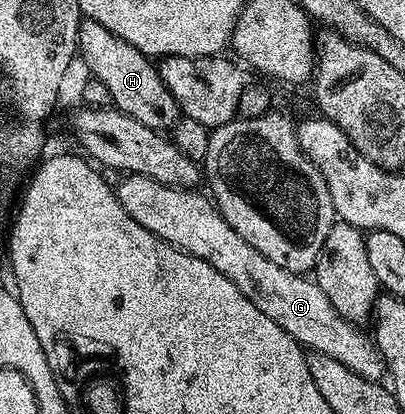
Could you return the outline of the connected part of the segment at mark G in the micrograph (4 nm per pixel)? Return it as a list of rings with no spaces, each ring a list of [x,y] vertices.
[[[128,174],[122,180],[124,182],[117,186],[119,199],[125,212],[129,212],[129,216],[133,220],[137,220],[137,224],[149,228],[149,232],[153,232],[153,236],[157,236],[162,242],[167,242],[175,249],[184,250],[186,254],[192,254],[213,264],[213,268],[217,268],[217,272],[221,272],[221,276],[233,280],[233,284],[237,284],[237,288],[241,288],[241,292],[245,292],[247,299],[257,308],[261,308],[261,312],[265,312],[265,316],[269,316],[269,320],[273,320],[273,324],[277,324],[294,342],[298,342],[308,351],[333,356],[335,360],[341,360],[341,364],[345,364],[347,368],[357,372],[357,376],[370,382],[379,382],[382,379],[382,374],[384,377],[385,363],[381,352],[375,347],[374,341],[368,335],[366,338],[359,331],[362,329],[356,323],[345,320],[345,316],[341,316],[341,312],[337,312],[337,308],[333,308],[333,304],[329,304],[329,296],[325,296],[325,292],[321,292],[321,288],[310,277],[289,272],[289,268],[281,268],[281,264],[273,264],[273,260],[261,256],[261,252],[257,252],[257,248],[253,248],[253,244],[246,242],[224,220],[214,201],[206,193],[198,194],[200,191],[195,188],[166,186],[149,176],[140,174]]]

